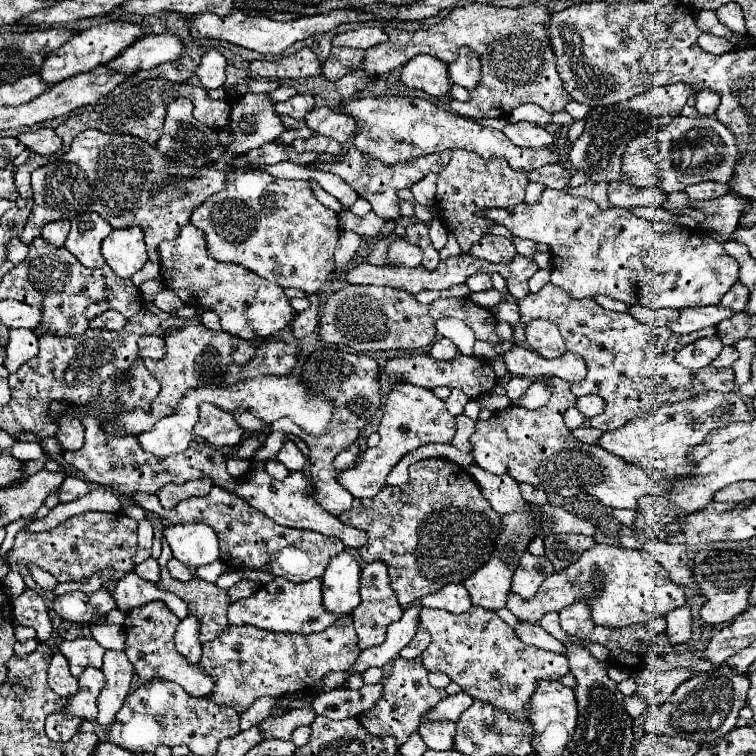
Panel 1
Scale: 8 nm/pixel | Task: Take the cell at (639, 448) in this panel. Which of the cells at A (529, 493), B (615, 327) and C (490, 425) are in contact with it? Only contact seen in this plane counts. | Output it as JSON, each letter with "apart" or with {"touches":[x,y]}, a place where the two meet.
{"A":"apart","B":{"touches":[668,404]},"C":{"touches":[635,464]}}

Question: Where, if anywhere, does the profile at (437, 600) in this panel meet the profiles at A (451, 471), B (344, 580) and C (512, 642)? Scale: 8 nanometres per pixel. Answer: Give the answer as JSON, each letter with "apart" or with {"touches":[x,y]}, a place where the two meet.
{"A":{"touches":[441,587]},"B":"apart","C":{"touches":[448,611]}}

